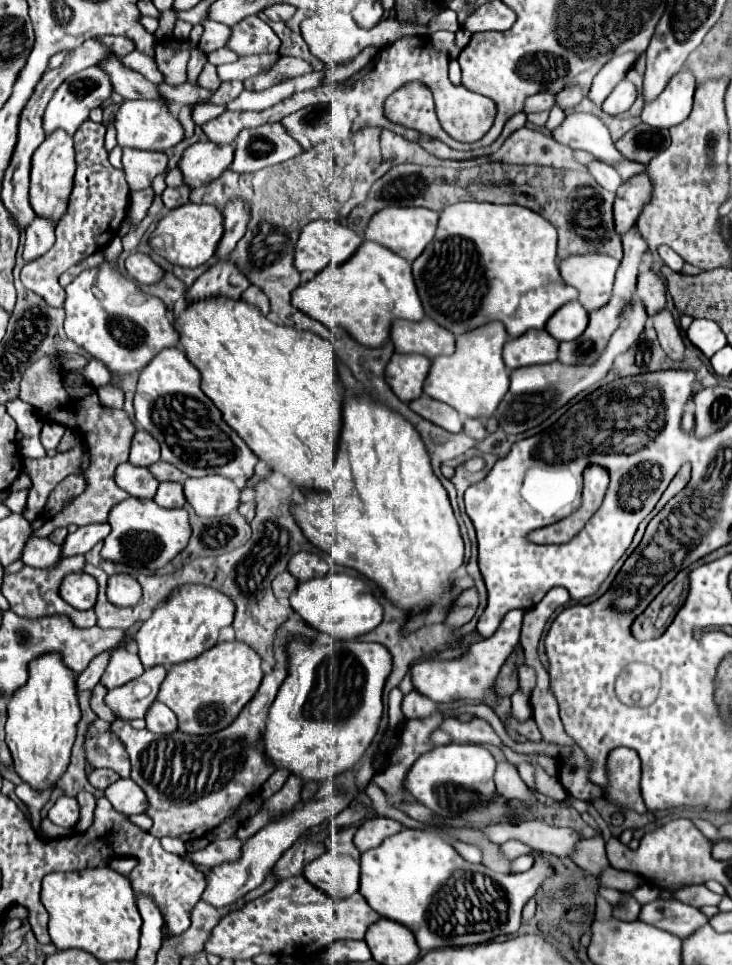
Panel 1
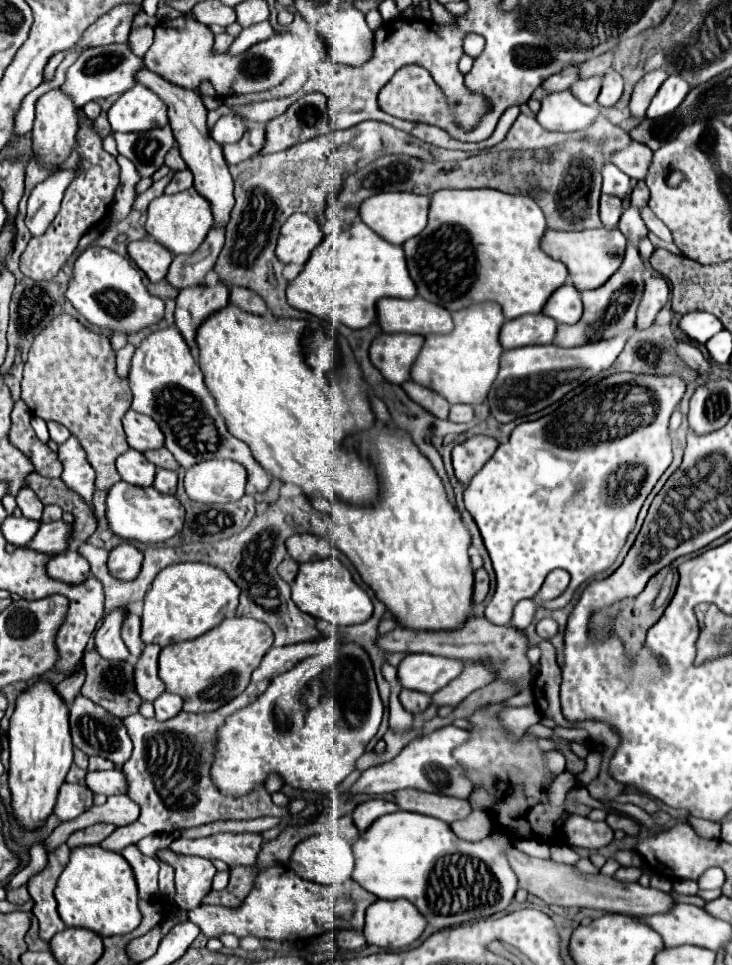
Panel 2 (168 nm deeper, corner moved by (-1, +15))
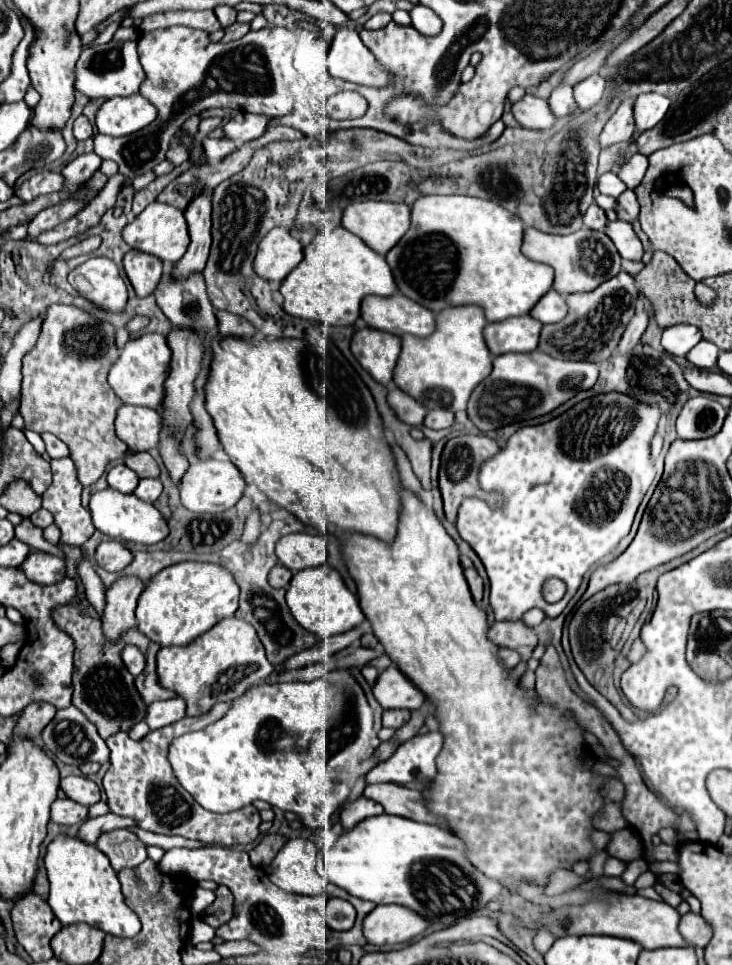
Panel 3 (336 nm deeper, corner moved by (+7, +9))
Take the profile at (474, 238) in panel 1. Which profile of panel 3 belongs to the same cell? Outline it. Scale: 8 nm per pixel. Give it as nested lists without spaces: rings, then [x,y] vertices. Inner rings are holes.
[[[420,196],[412,206],[412,226],[404,238],[386,254],[398,290],[432,312],[448,306],[476,304],[486,312],[488,322],[530,314],[536,302],[552,288],[554,270],[522,254],[524,224],[504,206],[472,196]]]

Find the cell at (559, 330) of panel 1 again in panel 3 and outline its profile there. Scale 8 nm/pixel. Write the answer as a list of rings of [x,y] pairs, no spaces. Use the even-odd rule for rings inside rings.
[[[550,290],[540,298],[540,302],[530,312],[532,318],[538,318],[542,324],[556,324],[568,316],[568,304],[562,294],[556,290]]]

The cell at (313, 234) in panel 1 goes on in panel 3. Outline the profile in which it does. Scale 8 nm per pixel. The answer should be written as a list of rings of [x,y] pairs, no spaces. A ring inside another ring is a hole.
[[[274,228],[264,236],[264,240],[258,246],[254,270],[266,280],[284,280],[286,274],[302,262],[302,252],[304,248],[300,240],[294,238],[290,230]]]

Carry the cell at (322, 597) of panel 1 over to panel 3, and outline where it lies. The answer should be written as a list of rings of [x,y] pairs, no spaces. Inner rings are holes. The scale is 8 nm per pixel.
[[[328,564],[306,568],[294,574],[286,590],[286,602],[288,602],[292,616],[298,620],[298,624],[306,628],[308,632],[316,634],[318,638],[328,638],[332,634],[348,632],[364,620],[358,598],[344,586],[340,574]]]

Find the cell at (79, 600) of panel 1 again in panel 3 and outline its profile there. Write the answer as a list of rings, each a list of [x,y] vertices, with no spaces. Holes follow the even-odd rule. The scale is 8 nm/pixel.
[[[34,550],[20,568],[28,576],[28,580],[36,584],[44,584],[44,586],[62,582],[66,578],[66,562],[58,556],[44,554],[38,550]]]

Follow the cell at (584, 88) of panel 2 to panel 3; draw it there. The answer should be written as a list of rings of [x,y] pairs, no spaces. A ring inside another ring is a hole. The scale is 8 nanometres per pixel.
[[[566,84],[554,88],[554,92],[550,94],[548,102],[550,102],[550,108],[552,108],[552,112],[554,112],[556,116],[568,116],[570,112],[576,112],[576,110],[578,110],[578,106],[576,106],[576,102],[574,102],[572,88],[566,86]]]

